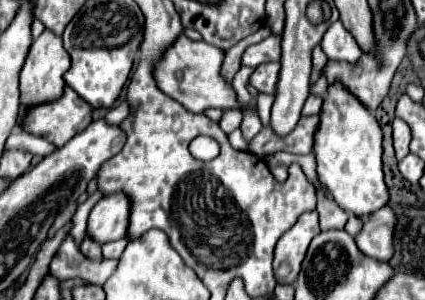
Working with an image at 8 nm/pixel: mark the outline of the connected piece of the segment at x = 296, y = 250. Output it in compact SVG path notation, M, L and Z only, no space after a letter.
M308 211L280 237L274 253L274 275L278 283L294 283L300 271L300 263L306 255L310 241L320 233L318 213Z

